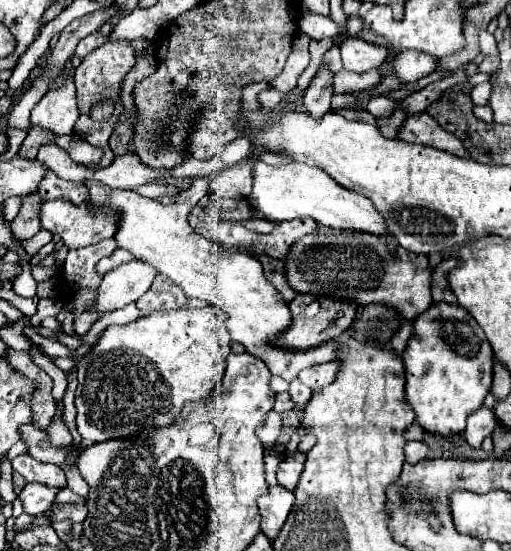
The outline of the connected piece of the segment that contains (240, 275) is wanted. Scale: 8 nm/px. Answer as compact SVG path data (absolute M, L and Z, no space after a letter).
M195 178L191 182L191 186L187 190L181 190L175 200L171 204L163 204L159 200L151 200L151 198L145 198L141 194L137 194L135 190L113 190L97 180L83 180L83 184L87 186L89 190L89 196L87 196L87 204L93 208L93 214L97 214L99 210L111 210L117 214L117 232L115 232L115 242L119 248L123 250L129 250L137 260L143 260L143 262L149 262L153 268L157 268L157 272L169 276L177 286L183 288L185 296L187 298L199 298L203 302L209 302L217 308L221 308L223 312L227 312L227 330L231 332L233 340L243 344L247 348L249 354L261 358L267 368L271 370L271 374L277 374L281 378L285 378L287 382L291 382L293 378L297 378L297 374L303 370L303 368L309 368L313 364L321 364L321 362L331 362L331 360L337 360L337 346L339 342L327 342L323 346L317 346L317 348L311 348L307 352L287 352L287 350L281 350L273 344L273 338L285 330L289 326L289 320L291 320L291 314L289 314L289 308L287 304L279 302L277 298L277 290L267 282L267 278L263 276L263 268L261 268L261 262L245 252L239 252L239 250L225 250L221 246L217 246L215 242L207 240L205 236L197 234L191 226L189 226L189 212L191 208L207 194L207 188L209 188L209 178Z

